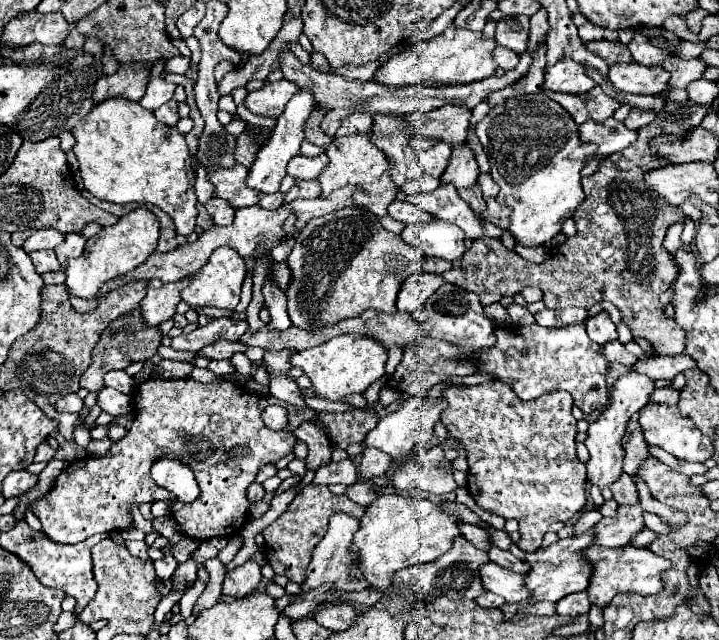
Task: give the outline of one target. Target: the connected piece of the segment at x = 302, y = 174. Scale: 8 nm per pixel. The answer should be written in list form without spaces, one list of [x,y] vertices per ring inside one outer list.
[[[322,153],[318,157],[296,155],[288,163],[288,173],[296,179],[316,179],[324,167],[326,167],[326,153]]]

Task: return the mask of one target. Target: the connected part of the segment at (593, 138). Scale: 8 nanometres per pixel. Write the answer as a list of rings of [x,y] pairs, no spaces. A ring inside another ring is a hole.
[[[614,117],[596,123],[586,121],[580,127],[580,139],[582,143],[596,143],[598,149],[594,155],[612,155],[616,151],[622,151],[624,147],[632,145],[636,141],[638,133],[624,127],[624,123],[616,121]]]

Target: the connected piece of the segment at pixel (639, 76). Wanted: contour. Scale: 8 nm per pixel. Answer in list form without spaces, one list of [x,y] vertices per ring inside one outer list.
[[[634,61],[612,65],[608,77],[616,89],[644,95],[658,95],[662,91],[668,91],[670,81],[670,73],[666,69],[646,67]]]

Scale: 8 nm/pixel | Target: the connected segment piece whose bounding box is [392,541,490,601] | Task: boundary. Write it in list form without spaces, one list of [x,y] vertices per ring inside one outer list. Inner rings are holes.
[[[456,541],[452,549],[442,555],[440,559],[434,559],[432,563],[420,563],[414,567],[400,569],[392,575],[392,585],[408,585],[416,595],[432,595],[432,597],[448,597],[448,599],[476,599],[486,589],[480,579],[480,565],[488,563],[488,553],[476,549],[468,541]]]

